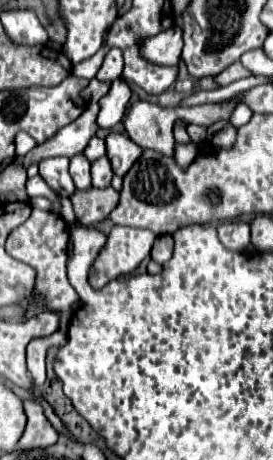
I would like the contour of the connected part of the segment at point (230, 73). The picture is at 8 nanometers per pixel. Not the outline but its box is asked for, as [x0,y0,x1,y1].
[216,62,250,86]

